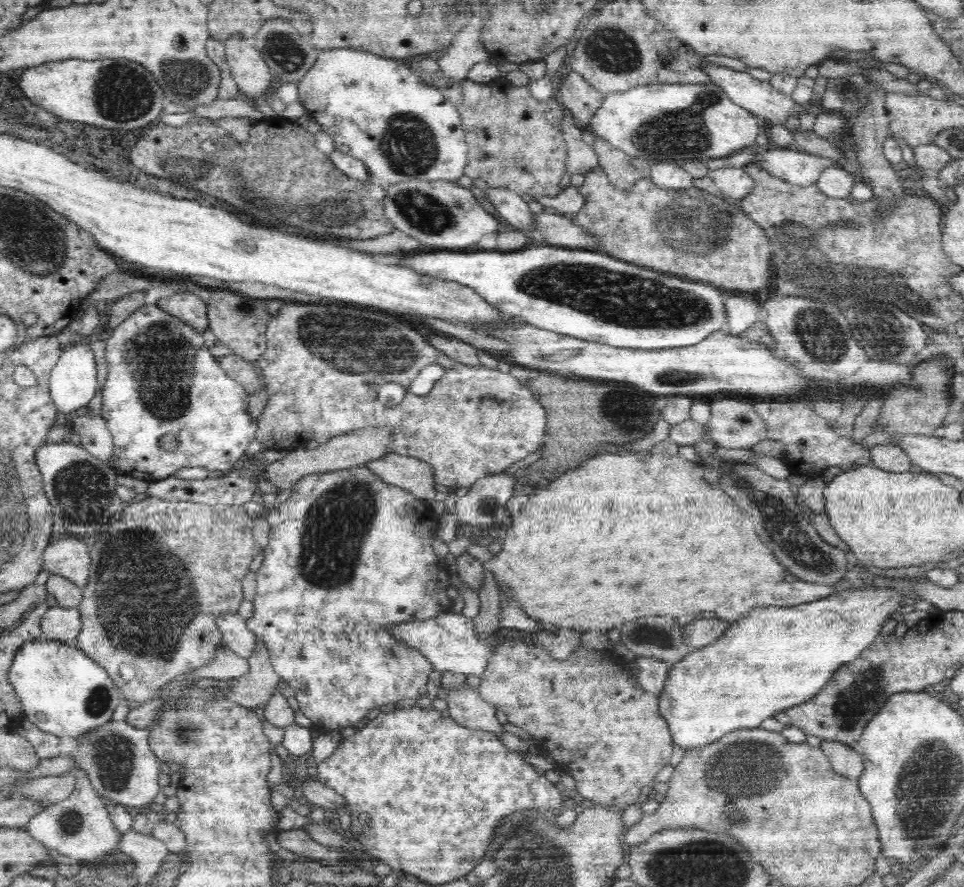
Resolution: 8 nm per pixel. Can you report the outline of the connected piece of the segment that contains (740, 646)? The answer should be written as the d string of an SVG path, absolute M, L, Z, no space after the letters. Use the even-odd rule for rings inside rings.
M864 580L863 586L866 586L866 588L854 588L852 592L842 592L842 590L848 590L848 588L841 588L834 595L792 607L774 608L774 606L770 605L769 607L753 608L746 618L740 618L740 620L731 623L728 631L724 632L714 644L710 644L710 646L704 648L694 649L688 656L684 656L678 664L671 666L666 680L666 686L658 693L657 698L659 701L660 715L670 729L673 743L686 750L700 748L718 740L718 738L722 738L722 736L734 730L758 728L764 720L776 716L778 712L786 711L788 708L806 703L806 700L814 698L816 693L830 682L830 676L832 676L834 670L838 670L842 664L848 664L848 662L858 659L858 656L866 648L870 648L872 644L875 644L874 638L878 636L880 627L884 624L885 620L888 620L889 614L894 612L894 610L900 610L900 607L904 605L902 604L904 594L900 592L899 585L885 584L878 580Z

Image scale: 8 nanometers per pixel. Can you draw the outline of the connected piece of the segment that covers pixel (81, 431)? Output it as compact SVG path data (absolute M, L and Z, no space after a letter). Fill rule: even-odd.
M85 414L76 417L73 423L73 430L81 437L82 447L118 472L111 460L114 453L113 436L106 421L100 416Z

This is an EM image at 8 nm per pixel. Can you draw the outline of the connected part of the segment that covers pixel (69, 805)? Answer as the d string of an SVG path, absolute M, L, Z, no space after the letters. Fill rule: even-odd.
M78 772L76 790L66 800L46 806L42 812L35 814L24 828L46 848L54 848L59 854L73 858L80 865L97 867L100 864L98 860L117 851L122 834L116 830L106 809L108 802L98 796L88 775Z

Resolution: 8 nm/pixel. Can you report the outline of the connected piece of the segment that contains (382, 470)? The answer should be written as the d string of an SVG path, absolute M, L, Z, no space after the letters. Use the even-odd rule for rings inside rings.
M386 453L379 459L363 464L386 484L393 484L426 502L434 499L435 480L431 464L416 460L411 456Z

